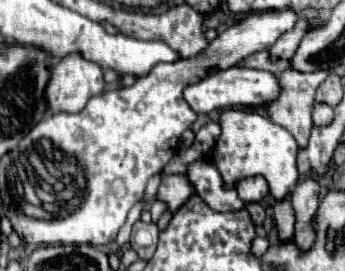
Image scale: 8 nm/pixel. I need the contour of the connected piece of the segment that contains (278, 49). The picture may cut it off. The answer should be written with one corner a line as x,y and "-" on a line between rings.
299,22
299,26
295,26
295,30
283,34
271,48
269,48
269,56
273,60
289,60
291,54
295,54
295,46
299,46
303,34
307,34
307,24

